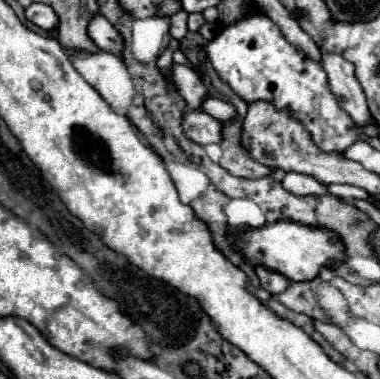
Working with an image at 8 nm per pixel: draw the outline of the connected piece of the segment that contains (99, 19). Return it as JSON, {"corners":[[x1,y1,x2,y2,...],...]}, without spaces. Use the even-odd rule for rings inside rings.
{"corners":[[94,16,92,18,92,22,88,26,88,34,100,46,100,50,110,52,114,56,122,54,124,38,120,36,120,32,104,16]]}

